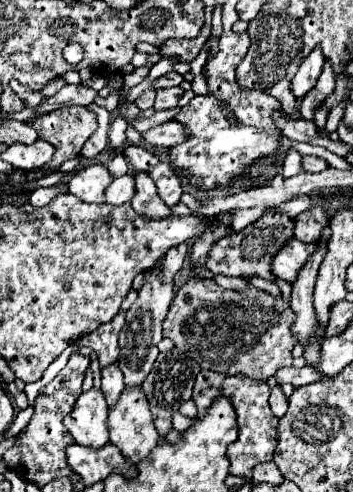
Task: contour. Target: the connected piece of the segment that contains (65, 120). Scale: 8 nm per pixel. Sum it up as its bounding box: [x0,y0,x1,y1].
[31,106,97,172]

